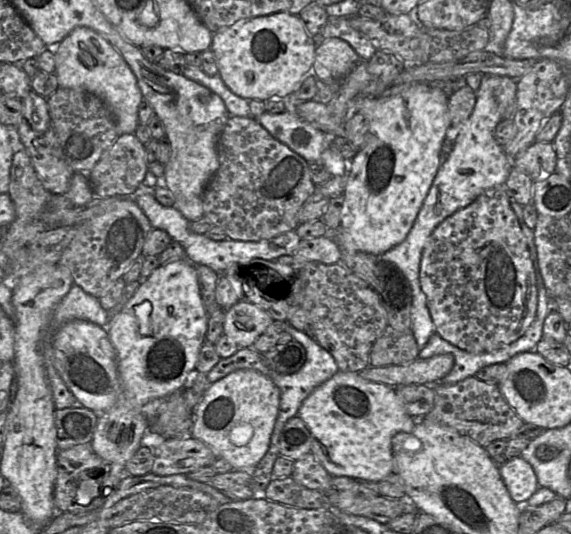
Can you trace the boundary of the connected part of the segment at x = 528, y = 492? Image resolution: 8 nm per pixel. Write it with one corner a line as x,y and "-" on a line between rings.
521,456
499,469
501,478
514,502
525,505
539,488
533,467

